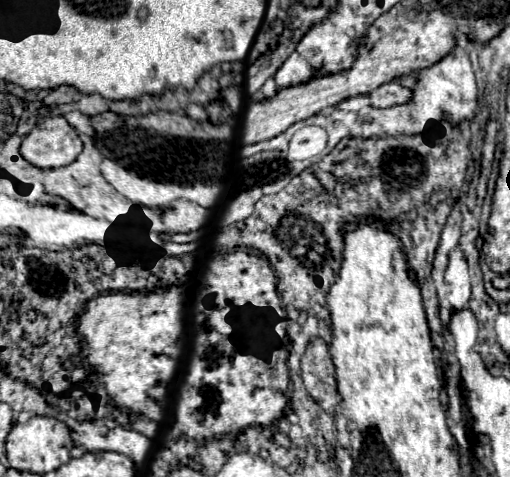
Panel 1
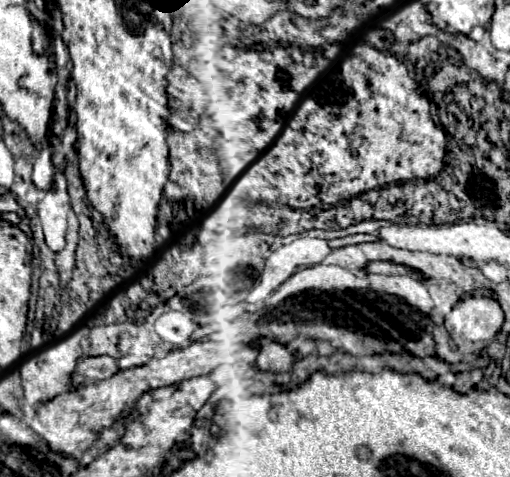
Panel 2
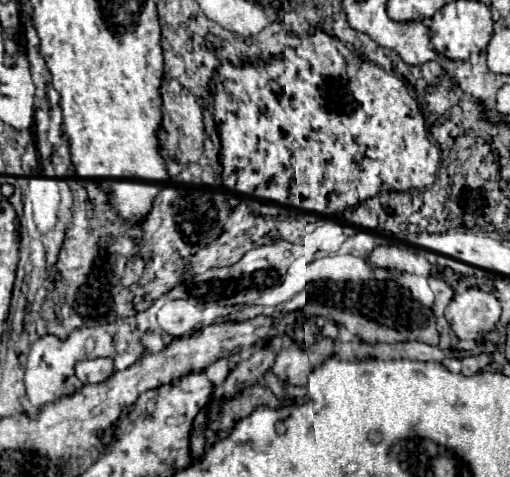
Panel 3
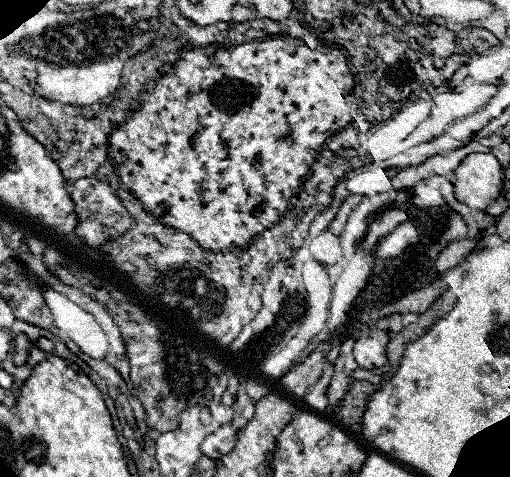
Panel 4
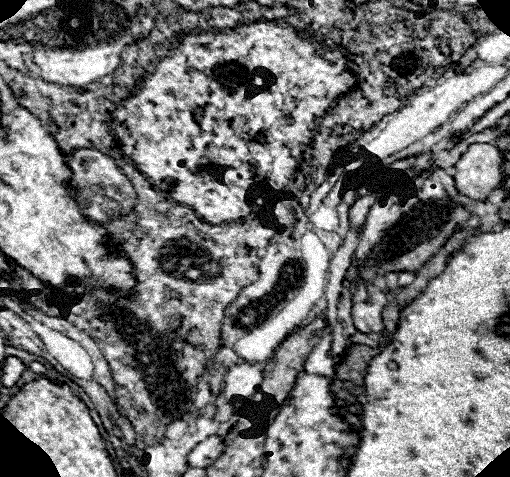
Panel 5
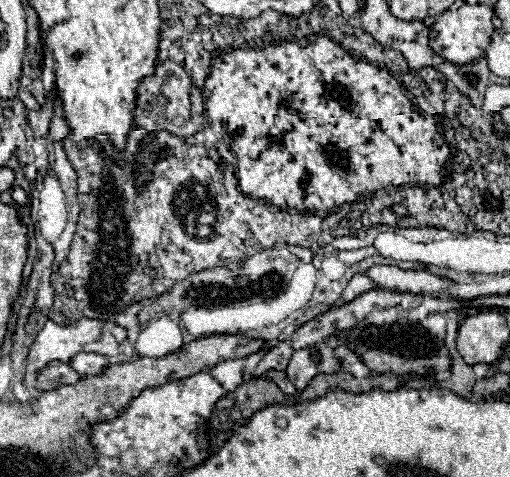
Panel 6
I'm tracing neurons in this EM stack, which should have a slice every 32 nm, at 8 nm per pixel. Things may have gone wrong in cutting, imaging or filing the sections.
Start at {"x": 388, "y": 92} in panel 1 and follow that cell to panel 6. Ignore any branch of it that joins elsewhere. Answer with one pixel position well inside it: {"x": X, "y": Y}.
{"x": 87, "y": 365}

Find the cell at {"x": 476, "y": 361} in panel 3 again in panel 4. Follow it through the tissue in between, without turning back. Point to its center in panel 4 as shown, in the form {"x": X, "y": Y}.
{"x": 507, "y": 227}

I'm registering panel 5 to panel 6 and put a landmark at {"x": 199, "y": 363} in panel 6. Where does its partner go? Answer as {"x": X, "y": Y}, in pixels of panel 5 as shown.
{"x": 288, "y": 373}

